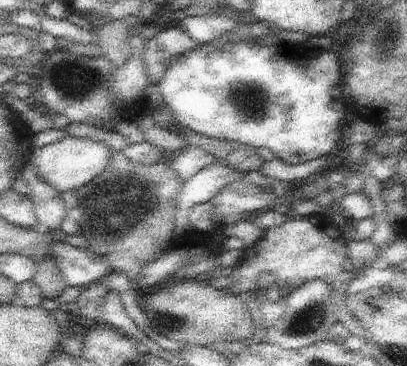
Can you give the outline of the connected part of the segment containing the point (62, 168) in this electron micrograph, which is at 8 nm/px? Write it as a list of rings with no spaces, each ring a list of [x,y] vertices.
[[[65,136],[61,141],[47,144],[45,147],[34,151],[30,156],[37,166],[41,179],[50,183],[60,194],[66,191],[76,191],[91,183],[99,177],[108,167],[112,160],[112,148],[104,142],[92,141],[84,137]]]

